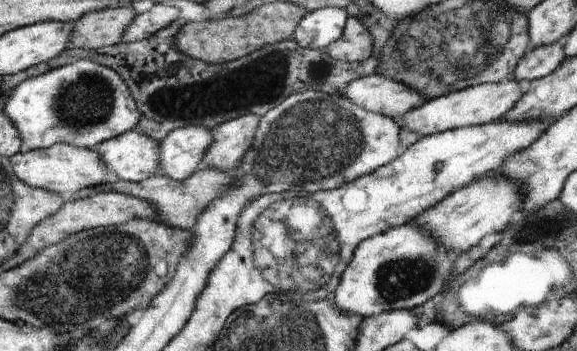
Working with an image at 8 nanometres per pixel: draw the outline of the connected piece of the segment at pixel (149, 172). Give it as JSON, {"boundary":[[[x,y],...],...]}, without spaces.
{"boundary":[[[129,130],[95,146],[106,166],[121,180],[145,181],[159,173],[159,142],[140,131]]]}

